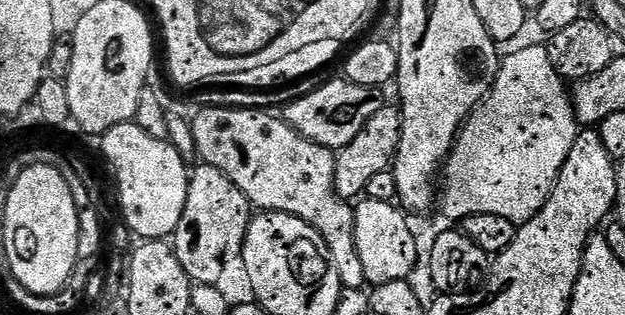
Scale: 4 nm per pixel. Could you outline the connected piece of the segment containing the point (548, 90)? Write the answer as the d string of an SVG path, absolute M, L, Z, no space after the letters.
M546 46L523 47L513 52L500 62L490 93L471 112L471 118L463 124L459 138L455 140L455 147L441 175L438 210L443 210L445 218L456 221L468 219L470 215L493 213L493 217L505 217L505 221L513 221L517 225L529 222L545 205L580 130L568 84L559 76L557 69L553 69Z

